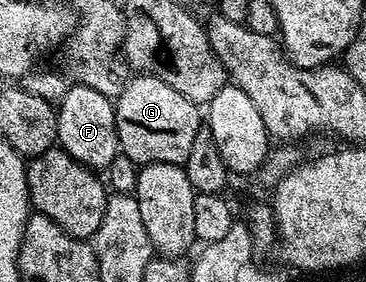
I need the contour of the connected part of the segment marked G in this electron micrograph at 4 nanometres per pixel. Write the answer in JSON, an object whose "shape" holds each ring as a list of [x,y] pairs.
{"shape":[[[136,75],[115,98],[116,134],[120,140],[120,153],[135,161],[137,166],[154,163],[183,165],[190,155],[190,147],[202,128],[202,113],[197,102],[178,95],[170,83],[147,75]]]}

